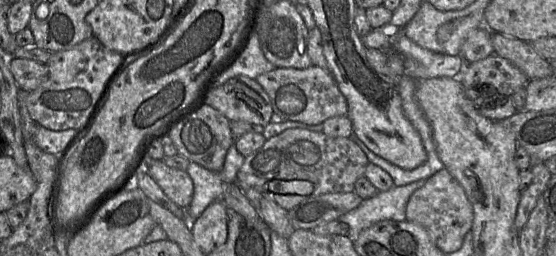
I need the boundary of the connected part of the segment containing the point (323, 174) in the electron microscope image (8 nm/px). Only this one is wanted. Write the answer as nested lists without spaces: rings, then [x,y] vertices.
[[[290,128],[266,140],[263,146],[245,158],[237,173],[235,183],[244,189],[255,188],[260,192],[269,192],[268,183],[273,179],[308,180],[314,184],[311,196],[325,193],[354,192],[356,180],[364,176],[369,160],[361,148],[348,137],[330,137],[322,131],[310,131],[303,128]]]

